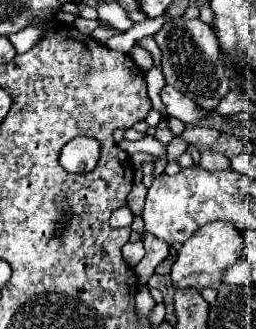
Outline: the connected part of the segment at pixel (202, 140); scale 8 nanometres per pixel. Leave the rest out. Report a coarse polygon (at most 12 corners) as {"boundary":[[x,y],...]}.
{"boundary":[[190,128],[180,136],[194,146],[214,146],[220,132]]}

